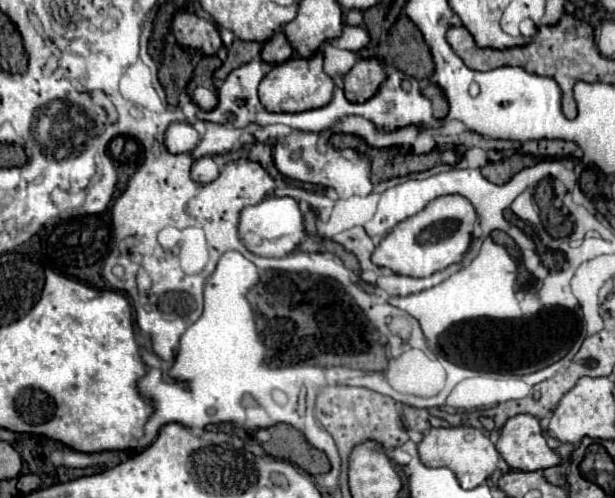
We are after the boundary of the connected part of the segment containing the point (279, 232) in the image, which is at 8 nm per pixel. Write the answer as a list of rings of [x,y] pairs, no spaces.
[[[269,197],[257,205],[245,207],[239,221],[239,237],[245,247],[261,257],[285,257],[299,247],[305,235],[303,215],[293,197]]]

